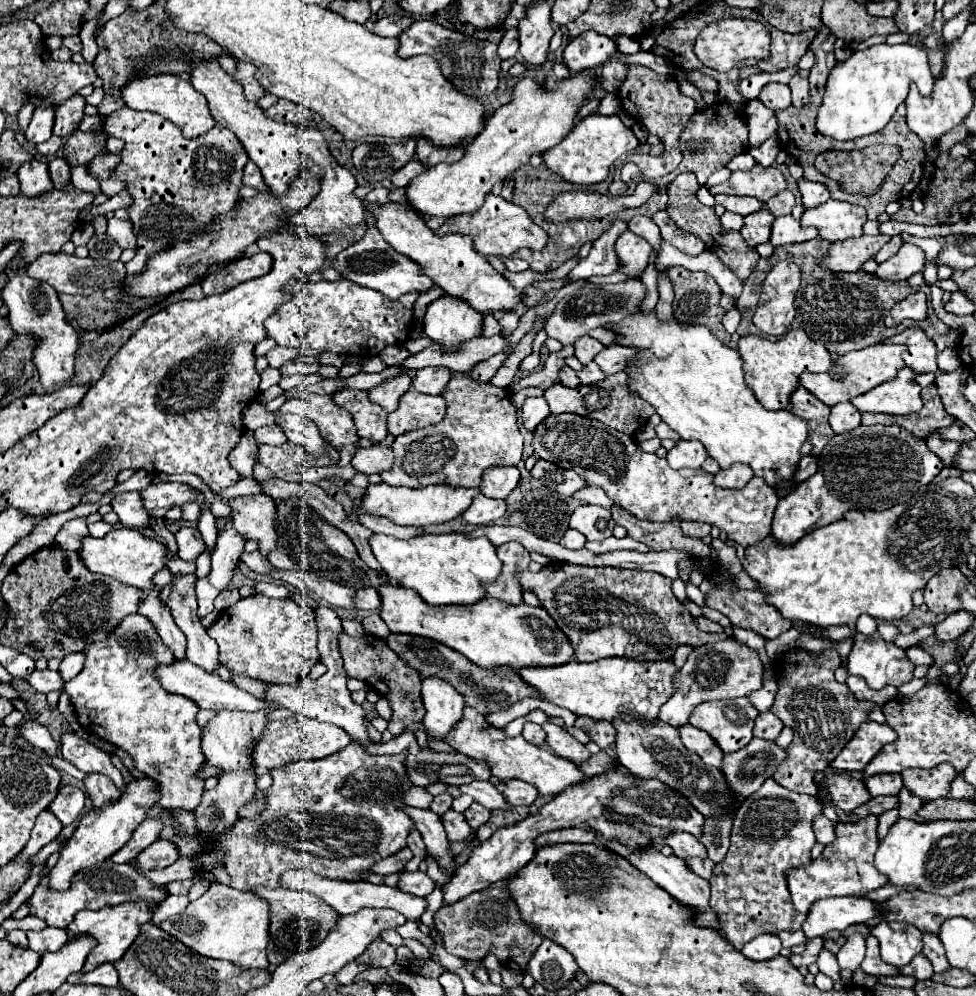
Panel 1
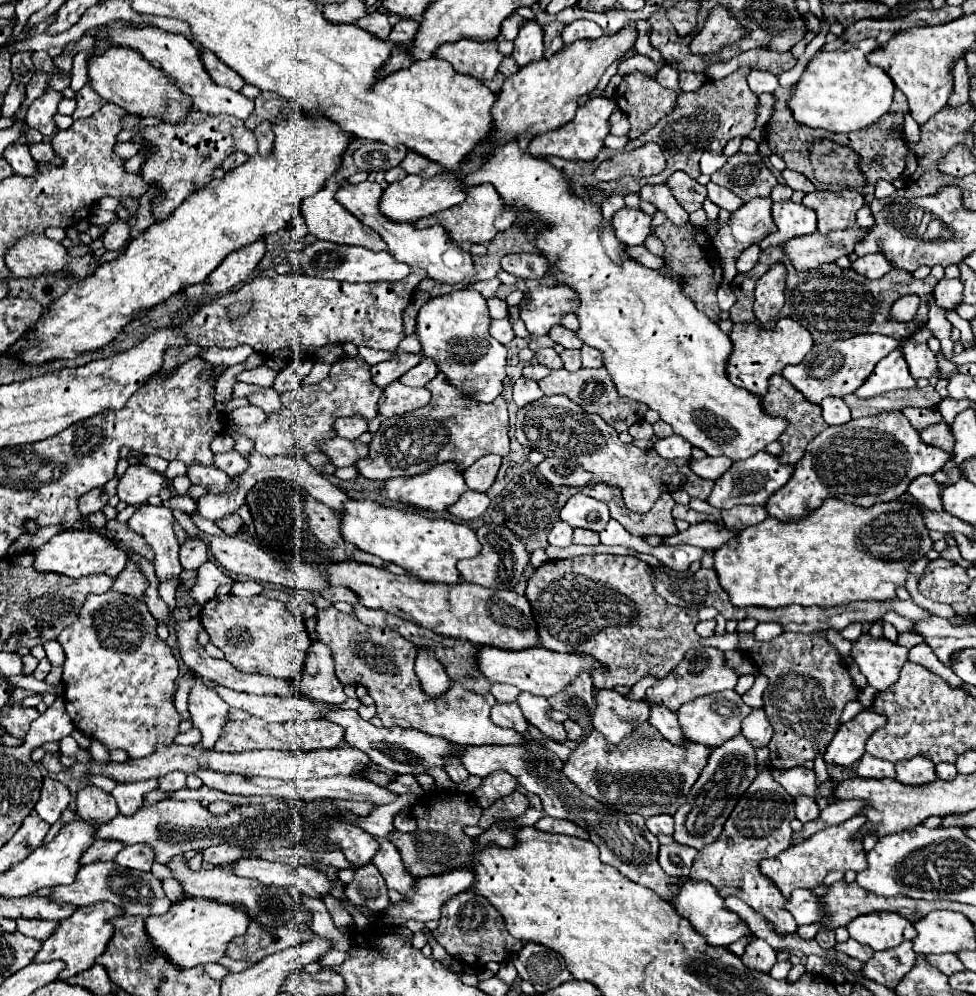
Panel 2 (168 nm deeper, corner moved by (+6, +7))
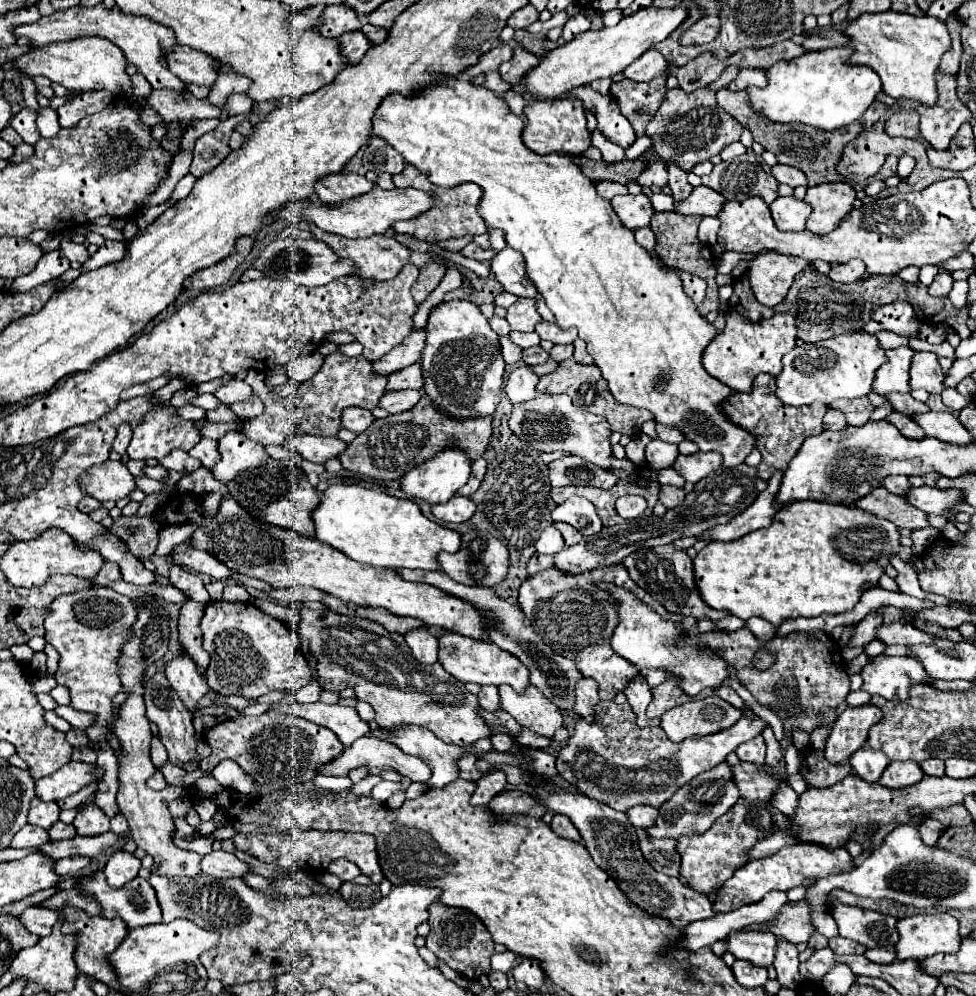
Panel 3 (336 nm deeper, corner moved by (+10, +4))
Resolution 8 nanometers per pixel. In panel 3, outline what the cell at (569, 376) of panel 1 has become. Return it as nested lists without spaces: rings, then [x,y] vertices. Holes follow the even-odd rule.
[[[533,346],[533,348],[525,348],[525,350],[523,350],[523,362],[525,362],[527,366],[543,364],[547,358],[549,358],[549,354],[547,354],[541,346]]]

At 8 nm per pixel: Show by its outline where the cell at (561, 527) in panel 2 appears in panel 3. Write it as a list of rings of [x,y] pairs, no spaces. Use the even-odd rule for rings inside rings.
[[[549,526],[549,528],[543,530],[543,534],[535,542],[535,546],[537,546],[537,552],[553,556],[553,554],[557,554],[557,552],[561,552],[565,548],[565,542],[561,538],[561,532],[555,526]]]

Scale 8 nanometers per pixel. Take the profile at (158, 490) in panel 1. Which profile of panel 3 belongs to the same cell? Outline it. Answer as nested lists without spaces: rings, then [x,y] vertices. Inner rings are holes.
[[[107,460],[97,466],[91,466],[85,474],[81,474],[79,486],[85,496],[115,502],[119,498],[129,496],[129,492],[135,488],[135,482],[123,462]]]

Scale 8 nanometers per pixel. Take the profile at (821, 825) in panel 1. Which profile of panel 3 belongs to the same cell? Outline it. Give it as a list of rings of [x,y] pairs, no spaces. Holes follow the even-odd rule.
[[[785,784],[785,786],[779,786],[779,788],[773,792],[771,804],[773,804],[779,812],[783,812],[783,814],[793,814],[795,808],[797,808],[797,800],[799,800],[799,794]]]

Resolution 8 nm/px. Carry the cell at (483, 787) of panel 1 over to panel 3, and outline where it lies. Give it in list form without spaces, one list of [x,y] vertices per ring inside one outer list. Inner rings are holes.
[[[405,724],[405,726],[397,726],[397,728],[385,728],[385,730],[391,734],[387,738],[387,742],[395,744],[405,754],[413,754],[413,756],[423,758],[431,766],[433,776],[427,782],[431,788],[443,788],[449,782],[457,780],[455,762],[463,754],[491,750],[489,738],[483,738],[481,742],[475,742],[469,748],[461,748],[461,746],[441,742],[435,734],[429,734],[429,730],[421,730],[419,726]]]

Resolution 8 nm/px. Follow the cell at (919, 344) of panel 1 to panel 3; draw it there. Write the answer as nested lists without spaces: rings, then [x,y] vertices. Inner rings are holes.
[[[915,352],[911,364],[911,380],[909,380],[911,390],[923,388],[929,394],[941,394],[943,378],[945,374],[933,352]]]

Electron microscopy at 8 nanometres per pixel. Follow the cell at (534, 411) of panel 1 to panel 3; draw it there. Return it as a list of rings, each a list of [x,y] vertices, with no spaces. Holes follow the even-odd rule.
[[[519,366],[517,370],[511,372],[509,382],[505,386],[505,392],[513,404],[517,402],[527,402],[535,398],[535,386],[539,382],[539,376],[529,368],[529,366]]]

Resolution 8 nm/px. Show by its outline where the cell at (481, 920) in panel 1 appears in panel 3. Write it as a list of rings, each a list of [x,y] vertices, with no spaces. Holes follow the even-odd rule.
[[[433,902],[431,910],[429,910],[429,926],[431,926],[431,932],[425,938],[427,940],[425,946],[439,960],[449,964],[449,968],[467,976],[469,980],[473,980],[473,976],[489,974],[491,972],[489,958],[495,952],[505,950],[505,946],[493,942],[493,938],[483,922],[475,914],[471,914],[469,910],[463,910],[463,908],[449,908],[449,906],[443,906],[441,902]]]

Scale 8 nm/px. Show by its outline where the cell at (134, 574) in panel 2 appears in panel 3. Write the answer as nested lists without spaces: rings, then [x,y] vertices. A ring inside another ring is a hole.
[[[105,562],[105,566],[101,568],[101,574],[97,574],[95,580],[97,580],[97,584],[107,586],[107,584],[111,584],[111,582],[115,582],[115,580],[121,580],[121,570],[119,570],[119,566],[113,564],[113,562]]]

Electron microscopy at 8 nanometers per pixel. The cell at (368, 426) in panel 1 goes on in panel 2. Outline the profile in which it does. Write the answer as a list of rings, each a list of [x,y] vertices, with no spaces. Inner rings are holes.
[[[361,357],[355,359],[339,359],[333,363],[331,373],[325,381],[317,385],[303,387],[299,391],[287,391],[281,393],[283,407],[277,415],[269,415],[263,425],[233,427],[235,433],[245,435],[255,443],[255,449],[265,457],[277,457],[277,455],[293,455],[303,457],[309,453],[320,452],[321,441],[335,437],[333,421],[337,417],[349,417],[349,415],[361,415],[365,421],[371,421],[377,417],[377,401],[383,395],[383,389],[373,385],[369,367]]]

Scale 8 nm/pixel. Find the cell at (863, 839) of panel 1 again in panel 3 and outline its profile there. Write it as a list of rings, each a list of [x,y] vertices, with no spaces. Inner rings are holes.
[[[817,844],[785,846],[777,854],[765,856],[761,860],[747,862],[745,866],[737,868],[733,872],[733,878],[729,878],[721,886],[721,890],[717,890],[717,896],[715,896],[715,902],[713,902],[713,910],[717,914],[719,912],[731,912],[731,910],[737,910],[743,904],[759,902],[771,890],[787,892],[793,886],[801,886],[805,878],[819,880],[819,878],[825,878],[829,874],[839,874],[839,872],[845,872],[845,870],[851,870],[851,868],[853,868],[853,858],[849,856],[849,852],[843,846],[835,848],[835,850],[827,850],[827,848],[817,846]]]

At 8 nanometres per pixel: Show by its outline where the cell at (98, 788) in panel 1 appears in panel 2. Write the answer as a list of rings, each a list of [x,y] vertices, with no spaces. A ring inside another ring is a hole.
[[[87,785],[77,793],[77,815],[81,819],[95,819],[99,825],[103,825],[117,813],[117,803],[111,793],[95,785]]]

